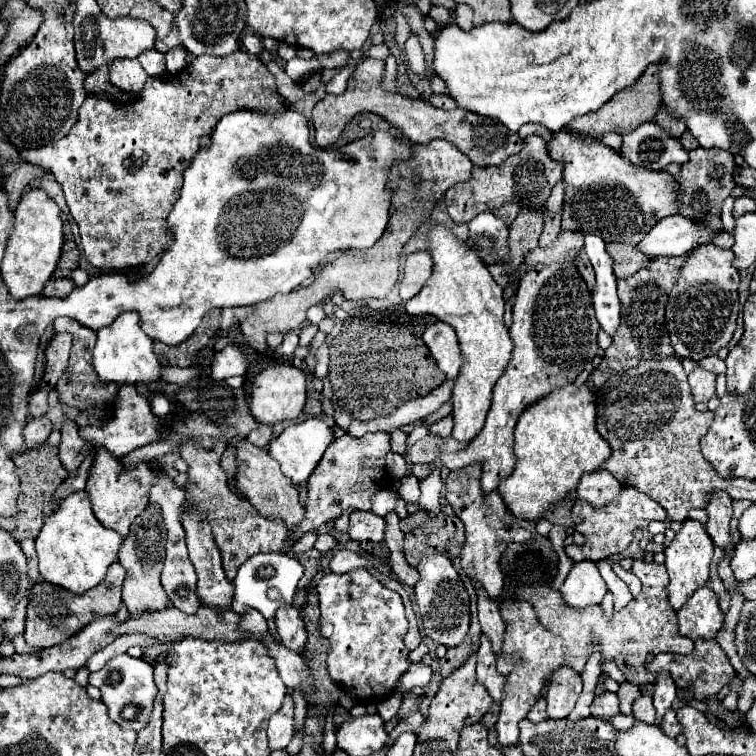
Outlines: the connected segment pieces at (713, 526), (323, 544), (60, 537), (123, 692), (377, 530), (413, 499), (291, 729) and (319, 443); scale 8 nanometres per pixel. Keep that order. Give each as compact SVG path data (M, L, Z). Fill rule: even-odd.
M713 491L707 505L707 533L713 539L715 545L719 545L721 549L729 549L727 555L733 553L733 545L731 545L731 535L729 535L729 519L731 519L731 497L725 491Z
M321 533L321 535L317 535L317 541L315 541L315 549L317 549L317 551L321 551L321 553L329 553L329 551L333 551L335 547L337 547L335 537L331 537L329 533Z
M85 491L69 495L61 507L45 521L39 535L35 537L35 549L39 557L39 571L45 581L61 585L63 589L79 595L97 587L113 561L123 537L117 531L103 527L91 511L91 499Z
M117 655L111 661L107 661L103 669L91 673L89 683L101 691L103 703L109 707L109 717L115 723L119 723L121 729L141 731L149 723L149 717L151 717L151 711L153 711L159 689L153 681L153 665L147 663L145 659L131 657L131 655ZM113 671L119 671L121 681L109 683L109 677L111 677Z
M353 511L347 533L353 541L381 541L385 533L385 521L373 511Z
M405 475L401 479L401 487L399 487L399 497L405 503L417 503L419 501L419 481L415 475Z
M291 693L285 695L283 707L273 713L269 719L267 727L267 737L269 737L269 747L271 749L285 749L295 735L295 723L293 723L293 697Z
M309 417L301 423L289 425L279 437L275 437L269 443L269 455L281 465L283 475L287 475L293 481L293 485L299 485L309 479L309 475L317 467L319 459L323 457L323 453L331 441L333 441L333 431L329 429L329 425L317 417Z

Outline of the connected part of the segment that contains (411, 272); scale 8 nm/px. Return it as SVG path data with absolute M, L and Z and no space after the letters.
M415 251L415 253L407 255L403 277L399 283L403 301L407 301L409 297L413 297L421 291L425 281L431 277L431 267L433 267L433 261L427 251Z

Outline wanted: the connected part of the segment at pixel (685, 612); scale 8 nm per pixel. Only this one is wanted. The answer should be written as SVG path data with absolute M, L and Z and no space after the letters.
M701 587L676 612L679 631L689 639L713 639L723 625L723 613L717 605L717 595L709 587Z

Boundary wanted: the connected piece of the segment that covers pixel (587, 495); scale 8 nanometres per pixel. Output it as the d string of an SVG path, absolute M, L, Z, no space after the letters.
M605 469L583 473L577 485L577 497L589 501L595 507L601 507L613 499L613 495L621 489L619 481Z

